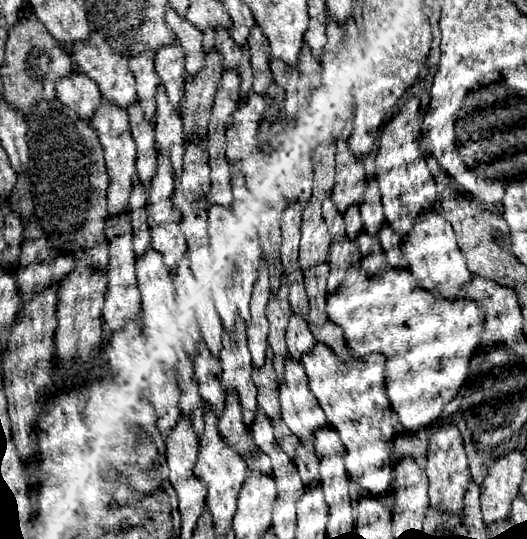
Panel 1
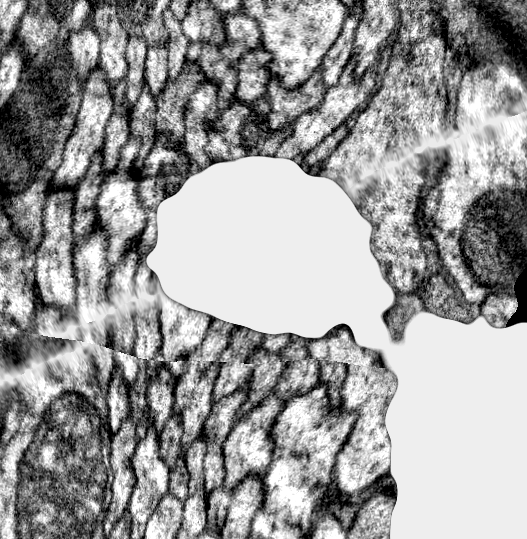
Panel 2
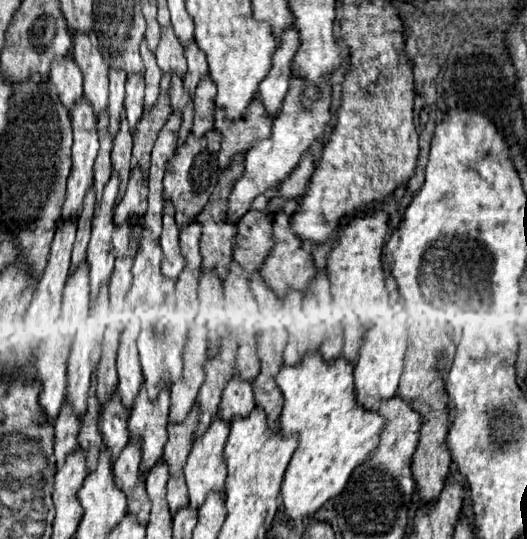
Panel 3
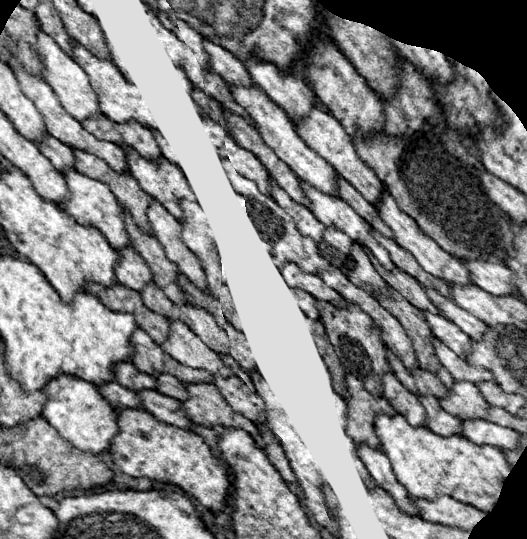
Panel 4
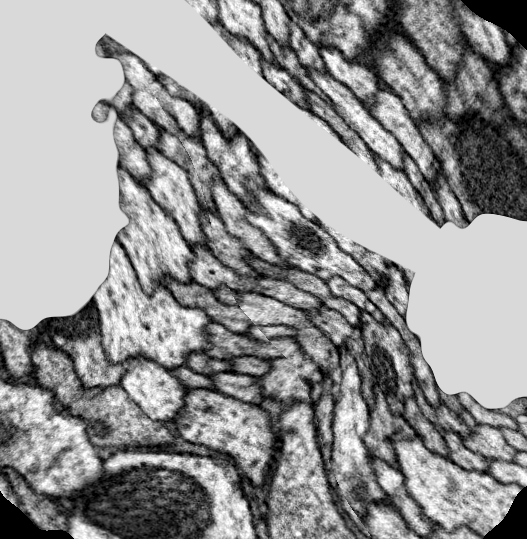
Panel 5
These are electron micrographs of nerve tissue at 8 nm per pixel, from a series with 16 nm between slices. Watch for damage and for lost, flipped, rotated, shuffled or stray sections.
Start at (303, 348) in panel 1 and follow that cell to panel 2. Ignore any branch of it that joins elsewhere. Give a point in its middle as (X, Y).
(300, 379)

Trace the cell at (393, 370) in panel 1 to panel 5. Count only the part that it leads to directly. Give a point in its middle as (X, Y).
(127, 318)

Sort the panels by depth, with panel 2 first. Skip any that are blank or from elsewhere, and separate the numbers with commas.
2, 4, 3, 5, 1

